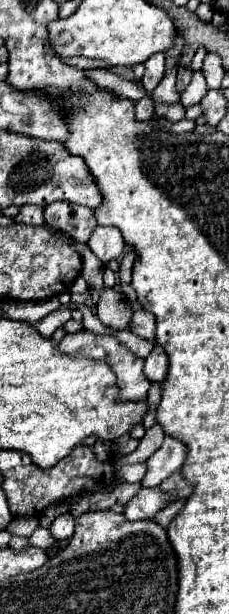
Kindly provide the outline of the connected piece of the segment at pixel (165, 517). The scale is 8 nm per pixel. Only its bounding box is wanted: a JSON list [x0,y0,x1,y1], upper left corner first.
[155,500,187,528]

